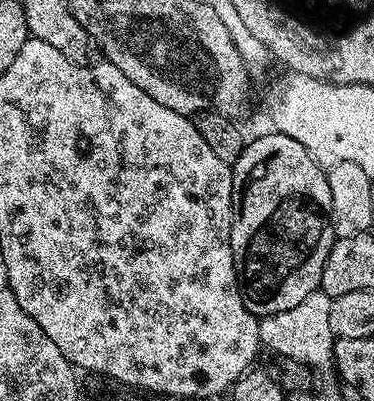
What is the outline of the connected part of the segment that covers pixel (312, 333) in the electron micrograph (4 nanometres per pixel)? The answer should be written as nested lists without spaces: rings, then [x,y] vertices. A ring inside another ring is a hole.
[[[319,288],[314,294],[307,296],[307,300],[295,304],[295,308],[287,308],[287,312],[275,312],[275,316],[260,319],[257,327],[262,347],[266,351],[274,350],[282,359],[294,358],[309,366],[314,372],[332,371],[335,366],[333,360],[335,335],[331,328],[332,303],[333,299]]]

